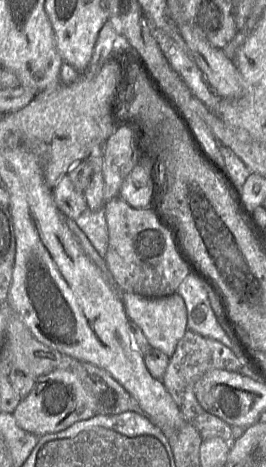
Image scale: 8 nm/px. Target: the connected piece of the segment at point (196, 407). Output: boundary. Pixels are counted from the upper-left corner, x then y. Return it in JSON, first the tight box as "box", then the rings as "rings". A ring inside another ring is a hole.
{"box":[161,329,243,442],"rings":[[[188,329],[177,343],[174,353],[169,357],[169,363],[161,382],[186,421],[194,425],[202,438],[216,437],[233,442],[231,439],[231,426],[221,418],[208,413],[200,406],[195,396],[195,385],[201,377],[212,370],[239,372],[242,366],[243,364],[230,348]]]}

